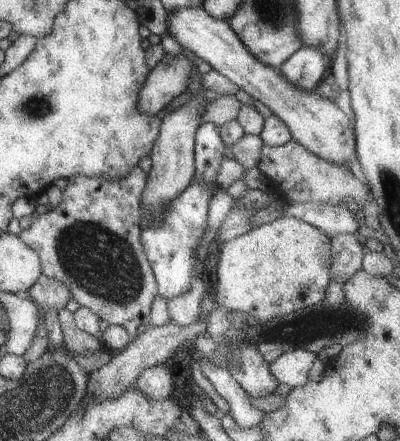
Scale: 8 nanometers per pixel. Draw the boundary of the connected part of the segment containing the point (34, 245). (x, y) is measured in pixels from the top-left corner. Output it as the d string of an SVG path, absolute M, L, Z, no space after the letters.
M133 166L119 180L83 175L66 179L61 200L52 210L33 215L29 228L21 230L18 237L39 257L43 275L63 282L79 306L89 308L108 325L123 327L134 339L147 330L150 304L157 294L140 241L143 222L139 198L146 172Z

